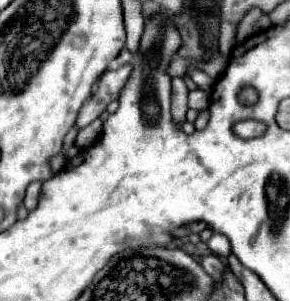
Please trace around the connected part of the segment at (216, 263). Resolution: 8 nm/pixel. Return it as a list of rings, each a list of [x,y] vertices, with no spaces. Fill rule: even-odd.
[[[201,255],[199,257],[199,265],[213,277],[213,279],[221,279],[221,273],[223,273],[223,261],[215,255]]]

